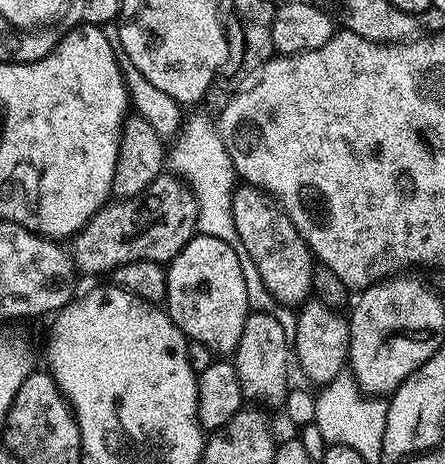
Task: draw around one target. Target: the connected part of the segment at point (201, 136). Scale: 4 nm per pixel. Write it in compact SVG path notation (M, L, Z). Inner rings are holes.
M190 116L181 124L173 140L173 147L168 151L168 165L171 172L185 181L198 205L197 230L208 234L212 238L222 239L234 247L235 254L241 264L241 274L246 279L246 293L248 308L251 312L271 312L274 307L272 296L261 283L261 276L257 273L254 261L247 254L246 247L238 235L238 229L233 219L233 194L237 182L233 161L226 151L224 140L221 139L217 126L202 118Z

